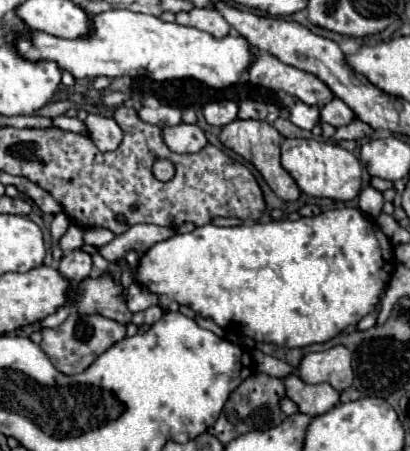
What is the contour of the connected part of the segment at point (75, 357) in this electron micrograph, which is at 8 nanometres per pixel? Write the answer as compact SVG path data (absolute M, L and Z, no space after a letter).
M72 311L60 327L42 329L40 347L50 357L54 367L58 367L58 371L62 371L64 375L76 375L88 369L98 355L102 355L108 347L122 341L124 337L126 337L126 325L102 315L82 315L78 311Z

